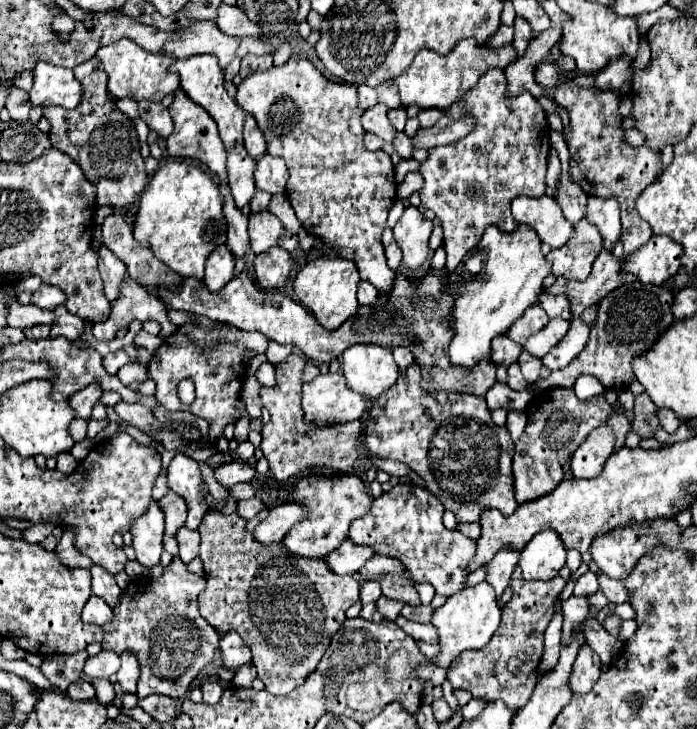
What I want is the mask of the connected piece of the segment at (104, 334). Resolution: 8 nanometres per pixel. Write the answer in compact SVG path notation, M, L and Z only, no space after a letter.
M126 278L122 284L122 294L112 306L110 318L106 322L94 324L92 334L96 340L112 340L116 338L116 332L120 328L128 328L132 320L160 322L159 336L164 340L178 329L178 326L169 321L164 304L156 296L152 296L144 286L138 286L136 282Z

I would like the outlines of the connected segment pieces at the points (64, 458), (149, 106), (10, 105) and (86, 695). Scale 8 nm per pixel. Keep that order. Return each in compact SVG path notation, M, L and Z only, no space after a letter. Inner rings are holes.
M60 454L56 468L58 468L62 474L72 474L72 472L78 468L78 462L72 458L72 454Z
M138 102L138 106L140 106L140 118L150 126L150 130L156 130L162 138L172 134L172 128L174 128L172 118L164 104Z
M12 88L10 96L6 100L6 110L10 112L12 120L16 122L26 122L28 120L28 112L30 112L30 98L28 92L20 90L20 88Z
M76 680L70 684L68 688L68 694L74 698L74 700L92 700L96 696L96 690L90 682L86 680Z

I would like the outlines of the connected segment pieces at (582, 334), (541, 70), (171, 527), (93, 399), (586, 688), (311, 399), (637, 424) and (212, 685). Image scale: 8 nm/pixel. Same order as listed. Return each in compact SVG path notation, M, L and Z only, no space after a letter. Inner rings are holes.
M574 320L570 324L570 330L566 332L566 336L542 358L542 364L550 370L564 368L584 348L584 344L588 340L588 330L590 328L586 324L582 324L582 320Z
M544 60L536 68L536 82L544 88L552 88L558 84L558 68L552 60Z
M168 492L164 498L158 500L160 508L166 514L166 534L176 534L180 526L186 522L186 502L174 492Z
M92 382L92 386L86 386L84 390L72 394L72 398L68 398L68 404L76 410L76 418L86 418L90 420L92 408L98 402L98 398L102 396L104 390L100 390L98 382Z
M584 644L584 646L580 648L580 652L578 652L576 662L574 662L572 678L568 680L572 692L574 692L574 694L576 694L576 692L578 692L578 694L590 692L592 686L594 686L594 682L598 680L598 676L600 676L600 672L602 672L600 666L602 666L600 656L598 656L588 644Z
M320 374L312 382L304 384L302 408L306 422L336 424L362 418L370 408L370 398L362 398L354 390L348 390L344 374Z
M646 394L636 396L634 400L634 418L631 420L632 430L642 438L654 438L654 432L658 432L662 426L658 422L658 408L654 406L654 402L650 402L650 398Z
M206 682L200 688L202 688L206 704L216 704L220 700L220 696L222 696L222 686L218 682Z

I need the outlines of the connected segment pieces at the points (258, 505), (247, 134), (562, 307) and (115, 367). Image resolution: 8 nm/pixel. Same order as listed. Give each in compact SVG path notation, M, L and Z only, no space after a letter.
M250 498L250 500L238 500L238 514L242 516L242 518L248 518L248 520L252 520L260 510L264 510L264 508L268 508L262 500L258 500L258 498Z
M250 114L246 116L242 134L244 134L244 146L246 146L246 150L248 150L248 154L252 158L258 158L258 156L262 156L266 152L266 140L264 140L262 132L258 130L256 120Z
M544 292L544 294L540 294L538 302L540 302L540 306L546 310L546 314L550 318L560 316L560 318L570 320L570 302L568 302L568 298L564 298L564 294L548 294L548 292Z
M118 350L114 354L108 354L104 360L102 360L102 366L108 374L116 374L124 364L128 362L128 354L124 350Z

